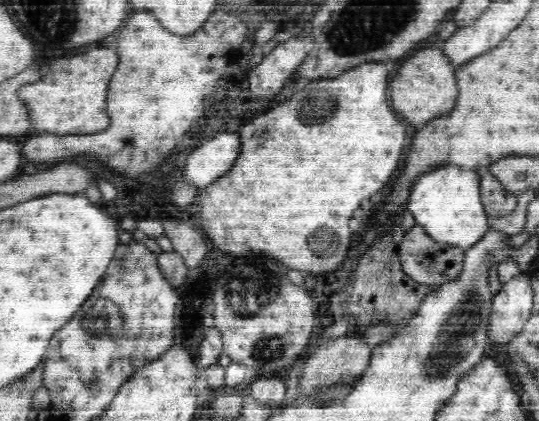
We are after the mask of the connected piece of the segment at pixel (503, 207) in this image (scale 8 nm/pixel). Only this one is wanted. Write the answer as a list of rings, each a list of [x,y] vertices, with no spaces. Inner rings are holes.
[[[479,170],[483,174],[481,180],[481,201],[488,218],[503,218],[513,212],[517,206],[517,194],[509,192],[501,182],[487,174],[487,170]]]

